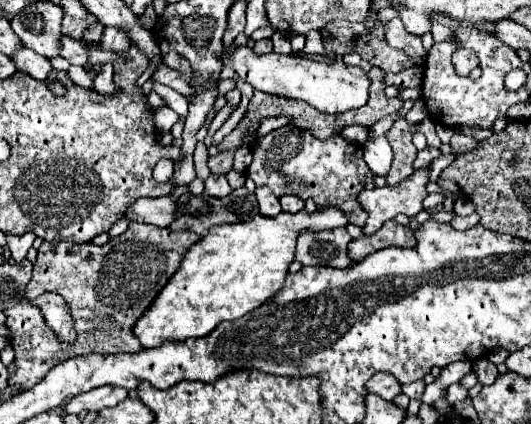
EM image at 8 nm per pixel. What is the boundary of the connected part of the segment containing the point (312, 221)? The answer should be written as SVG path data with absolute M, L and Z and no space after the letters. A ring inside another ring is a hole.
M326 208L312 216L306 212L280 212L274 218L258 214L248 222L210 228L210 232L184 254L180 268L160 290L150 308L134 322L134 336L140 338L144 348L156 348L166 338L186 340L206 336L218 322L236 320L252 312L282 288L282 280L294 260L300 230L324 230L346 224L348 220L340 208Z

